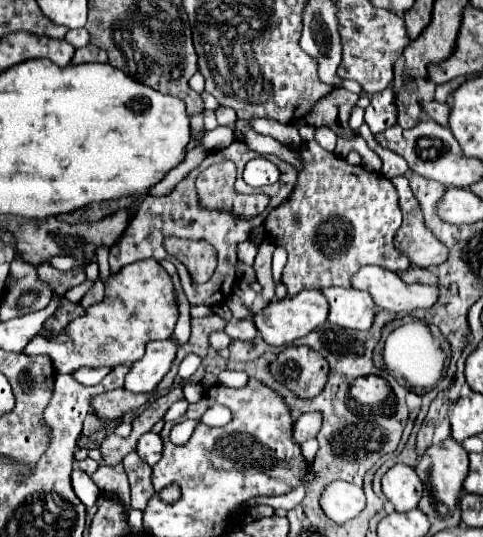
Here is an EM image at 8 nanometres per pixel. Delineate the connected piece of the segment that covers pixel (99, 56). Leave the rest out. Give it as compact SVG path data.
M87 45L87 47L81 47L75 51L71 63L105 63L107 61L107 53L99 47L93 47L93 45Z

